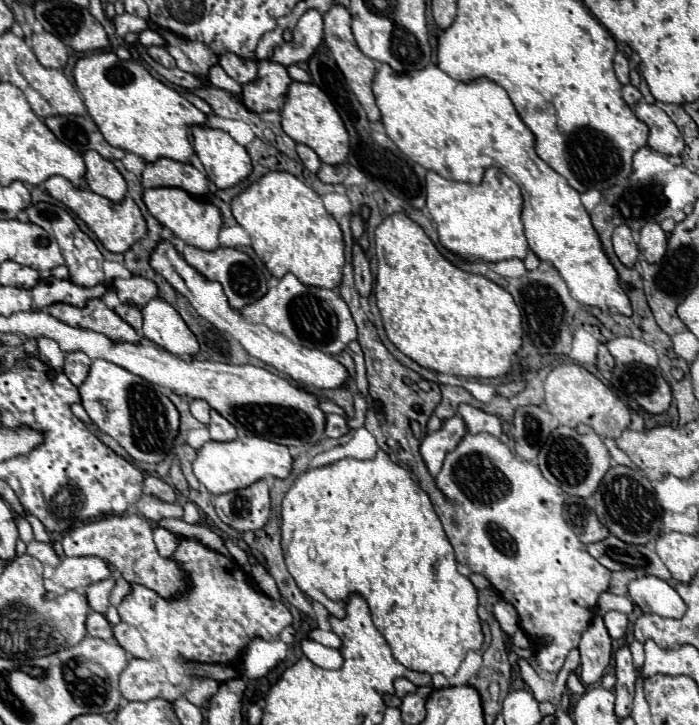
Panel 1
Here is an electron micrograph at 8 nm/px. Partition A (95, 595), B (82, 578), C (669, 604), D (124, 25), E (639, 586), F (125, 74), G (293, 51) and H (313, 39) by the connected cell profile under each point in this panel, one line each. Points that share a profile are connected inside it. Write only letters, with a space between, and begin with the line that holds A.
A
B
C E
D
F
G H

